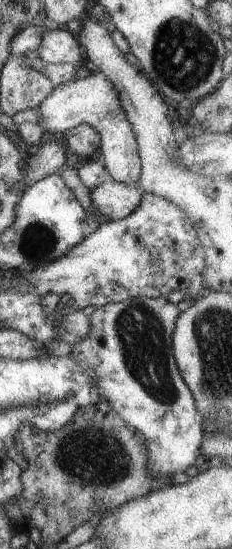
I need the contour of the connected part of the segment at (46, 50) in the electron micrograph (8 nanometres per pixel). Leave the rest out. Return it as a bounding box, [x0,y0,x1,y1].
[35,28,85,64]

